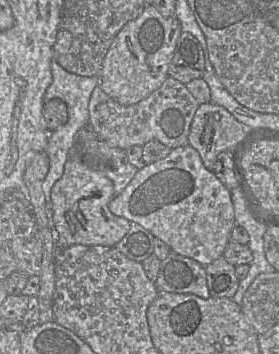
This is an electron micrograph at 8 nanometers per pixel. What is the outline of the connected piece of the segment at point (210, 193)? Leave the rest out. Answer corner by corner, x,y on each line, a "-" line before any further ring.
189,144
172,149
166,158
138,170
123,192
110,201
109,210
116,216
140,224
165,242
172,252
191,258
204,267
223,256
236,226
231,191
204,166
198,151

